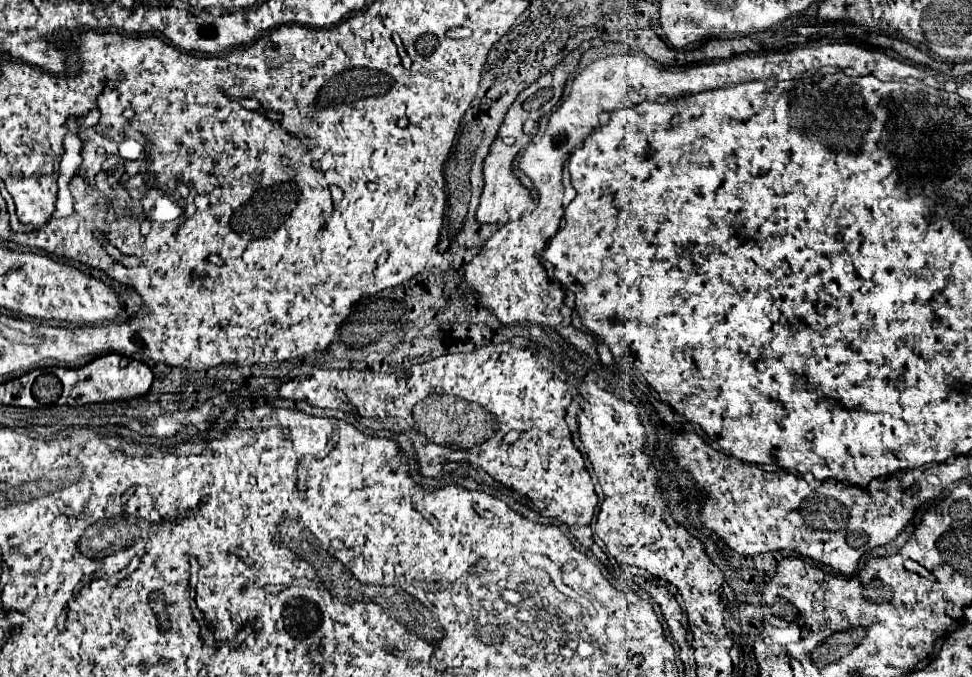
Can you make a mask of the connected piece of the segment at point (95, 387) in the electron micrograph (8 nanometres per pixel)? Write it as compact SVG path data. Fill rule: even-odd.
M117 353L97 357L95 361L91 361L85 367L79 367L79 369L61 369L59 367L57 377L61 377L61 383L63 383L61 405L69 405L69 407L147 397L151 391L151 385L153 385L153 373L145 363L125 357L125 355L117 355Z

